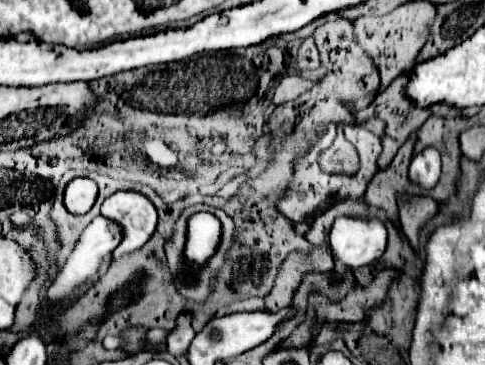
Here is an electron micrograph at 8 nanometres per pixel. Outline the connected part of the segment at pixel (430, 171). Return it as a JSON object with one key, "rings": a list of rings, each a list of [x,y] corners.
{"rings":[[[432,146],[420,150],[410,164],[410,178],[422,188],[434,188],[440,178],[440,152]]]}

